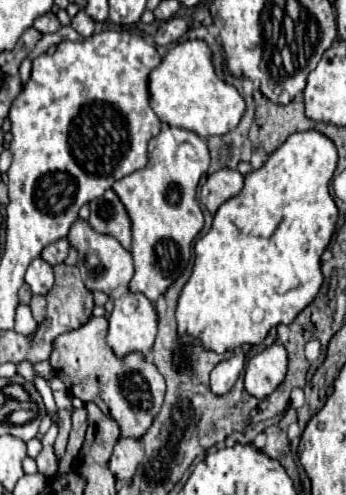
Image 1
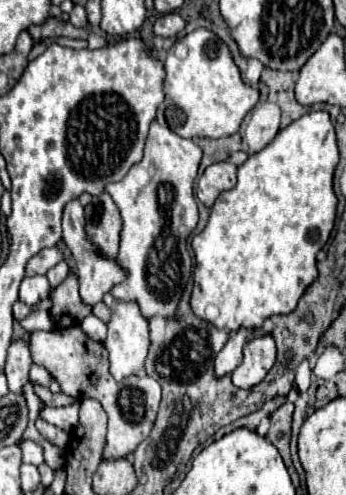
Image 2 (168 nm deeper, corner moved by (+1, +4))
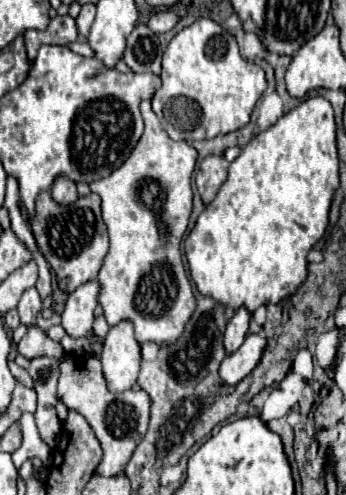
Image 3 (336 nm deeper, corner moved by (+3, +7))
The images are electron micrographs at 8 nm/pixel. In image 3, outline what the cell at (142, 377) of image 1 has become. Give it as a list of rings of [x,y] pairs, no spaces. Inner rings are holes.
[[[32,326],[28,334],[22,338],[20,354],[26,356],[28,360],[38,358],[38,356],[56,356],[60,358],[60,380],[58,380],[58,398],[64,402],[68,410],[76,410],[86,418],[90,424],[94,436],[98,438],[102,446],[102,460],[96,468],[96,474],[100,476],[118,476],[124,472],[124,466],[128,464],[134,448],[138,442],[144,438],[146,428],[148,428],[148,418],[150,418],[150,400],[148,394],[138,388],[138,390],[128,390],[122,394],[114,394],[108,390],[106,380],[102,376],[102,366],[100,360],[94,356],[72,356],[66,354],[60,342],[54,342],[42,332],[38,326]]]

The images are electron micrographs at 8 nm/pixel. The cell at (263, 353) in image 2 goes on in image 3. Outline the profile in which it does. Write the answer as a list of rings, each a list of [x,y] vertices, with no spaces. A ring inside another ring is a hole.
[[[248,334],[244,344],[236,352],[226,354],[226,358],[222,360],[220,378],[226,384],[238,384],[244,376],[248,376],[256,368],[264,348],[266,348],[266,338],[262,334]]]

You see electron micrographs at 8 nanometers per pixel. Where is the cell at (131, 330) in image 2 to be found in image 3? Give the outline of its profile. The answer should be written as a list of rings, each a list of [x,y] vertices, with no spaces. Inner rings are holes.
[[[124,320],[116,328],[110,328],[104,350],[102,350],[102,370],[112,392],[130,390],[136,384],[140,372],[140,344],[136,344],[134,328]]]

